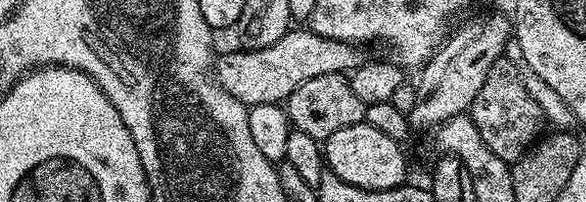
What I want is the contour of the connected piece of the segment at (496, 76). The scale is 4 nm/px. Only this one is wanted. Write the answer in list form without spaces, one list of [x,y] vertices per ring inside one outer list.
[[[503,56],[494,60],[494,68],[486,72],[486,81],[472,101],[470,117],[486,148],[509,164],[518,161],[528,151],[533,142],[541,137],[545,129],[543,126],[546,126],[542,108],[538,108],[534,96],[526,92],[526,84],[522,84],[522,72],[518,72],[518,68],[514,68],[514,64]]]

